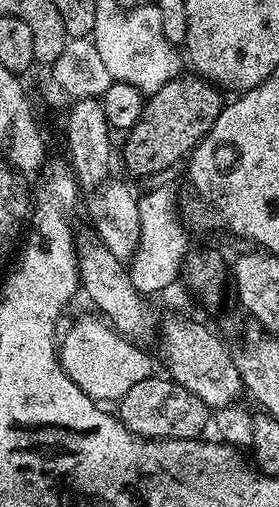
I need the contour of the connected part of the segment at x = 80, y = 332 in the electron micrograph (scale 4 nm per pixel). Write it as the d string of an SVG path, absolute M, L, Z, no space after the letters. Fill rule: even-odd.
M103 319L80 320L68 332L68 337L58 344L60 364L65 374L76 383L87 396L97 402L119 401L130 390L130 386L149 375L150 369L144 363L148 356L131 340L125 340L115 328Z

